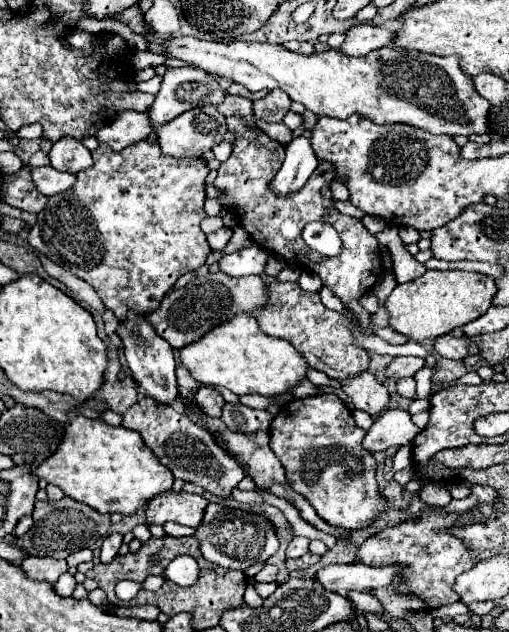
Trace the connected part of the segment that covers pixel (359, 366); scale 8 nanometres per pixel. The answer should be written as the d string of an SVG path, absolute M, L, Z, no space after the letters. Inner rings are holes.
M261 274L261 278L269 288L267 304L251 316L259 322L259 328L265 334L293 344L293 348L307 360L311 368L325 372L329 378L345 380L367 370L369 356L365 350L353 346L349 320L343 314L325 308L319 294L301 290L297 282L279 282L275 276L267 274Z

